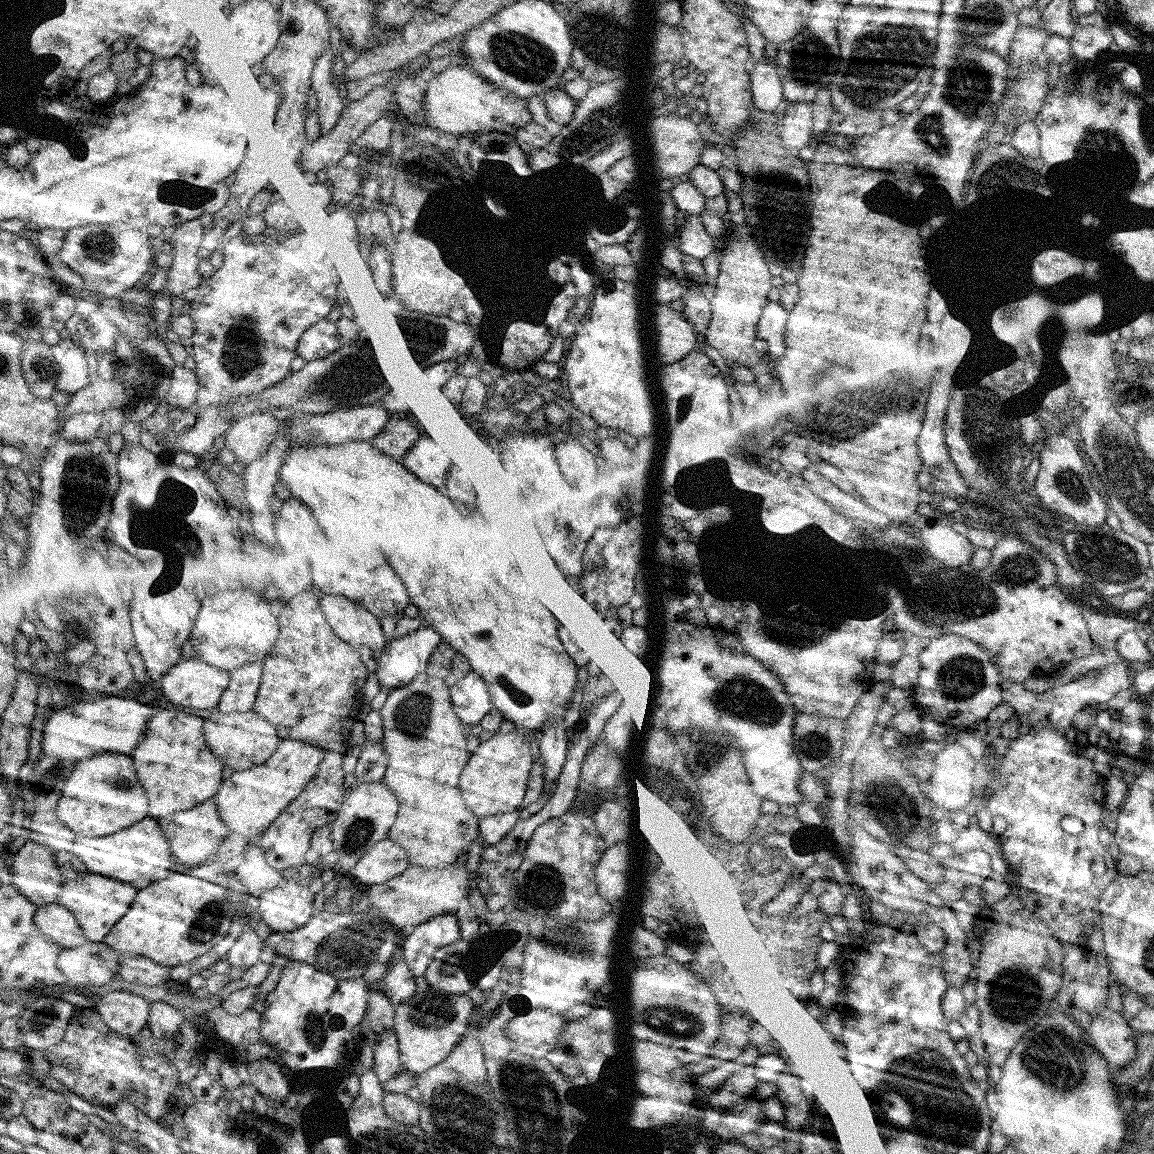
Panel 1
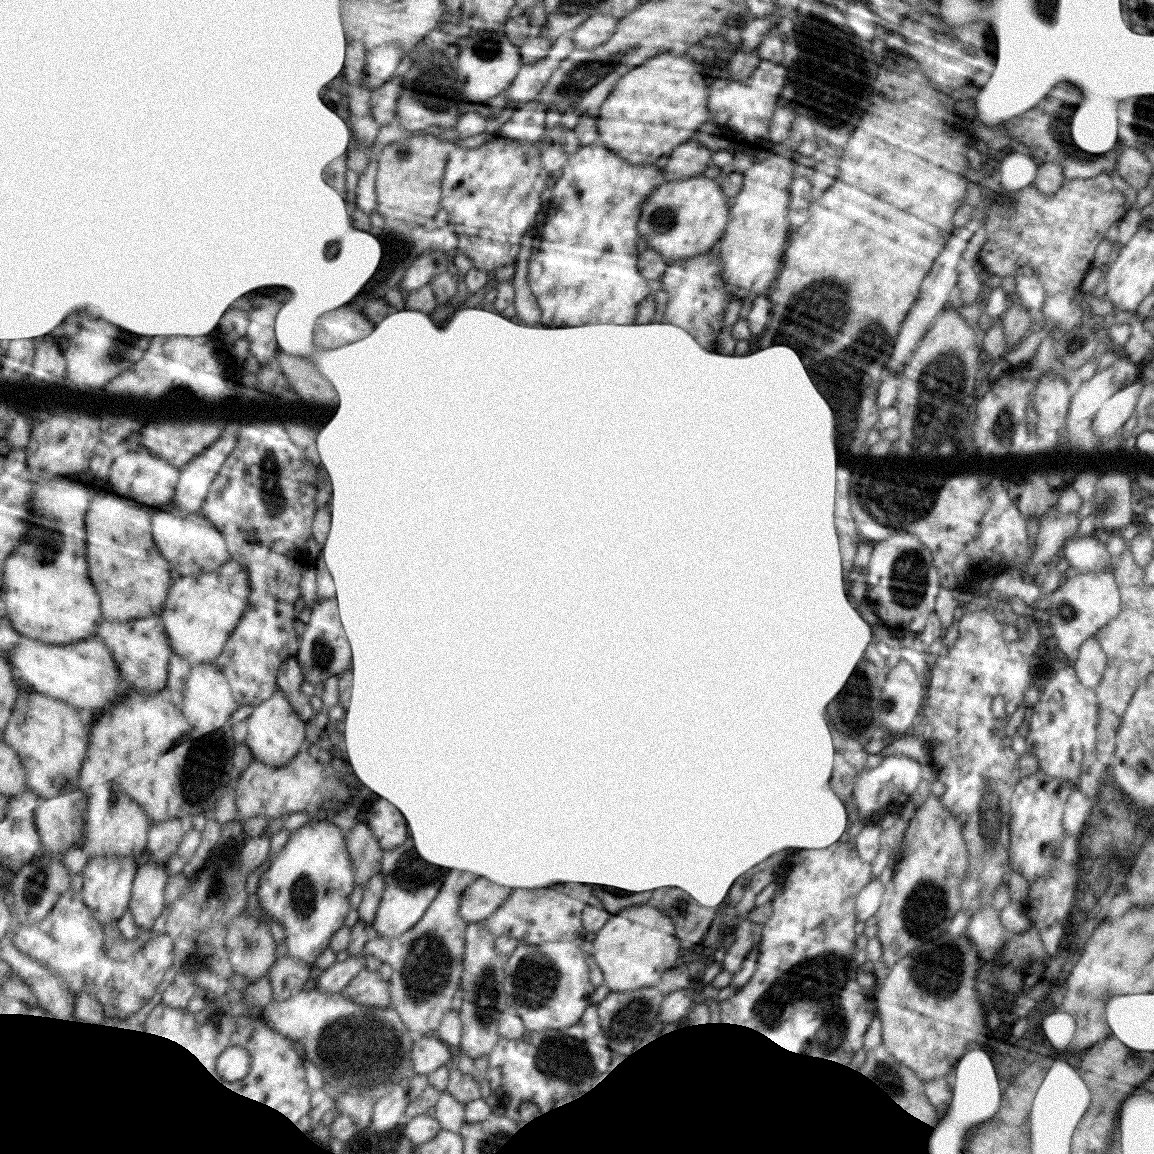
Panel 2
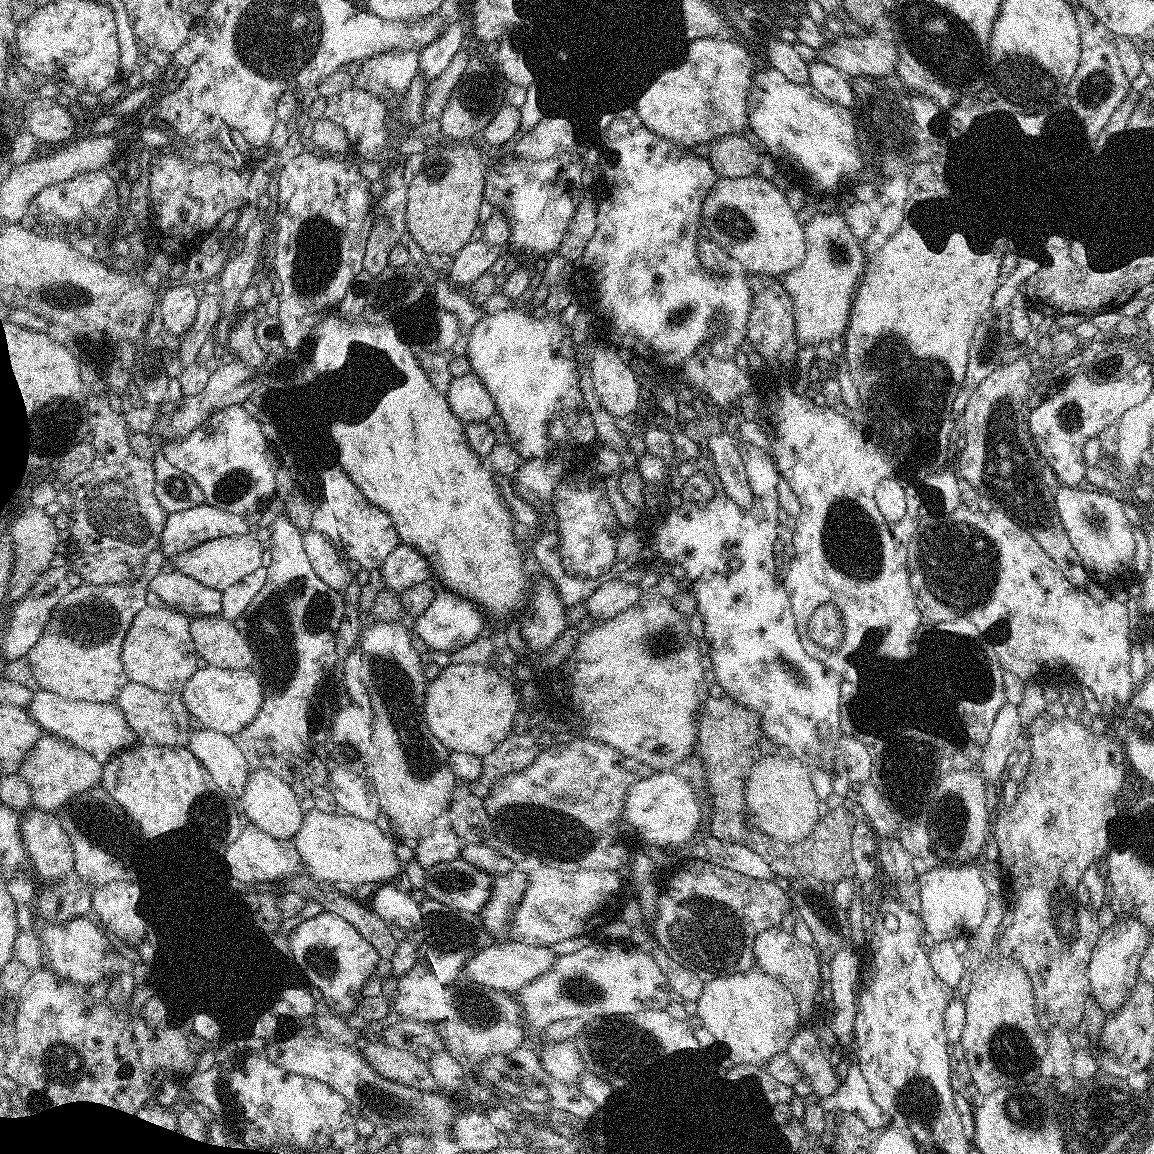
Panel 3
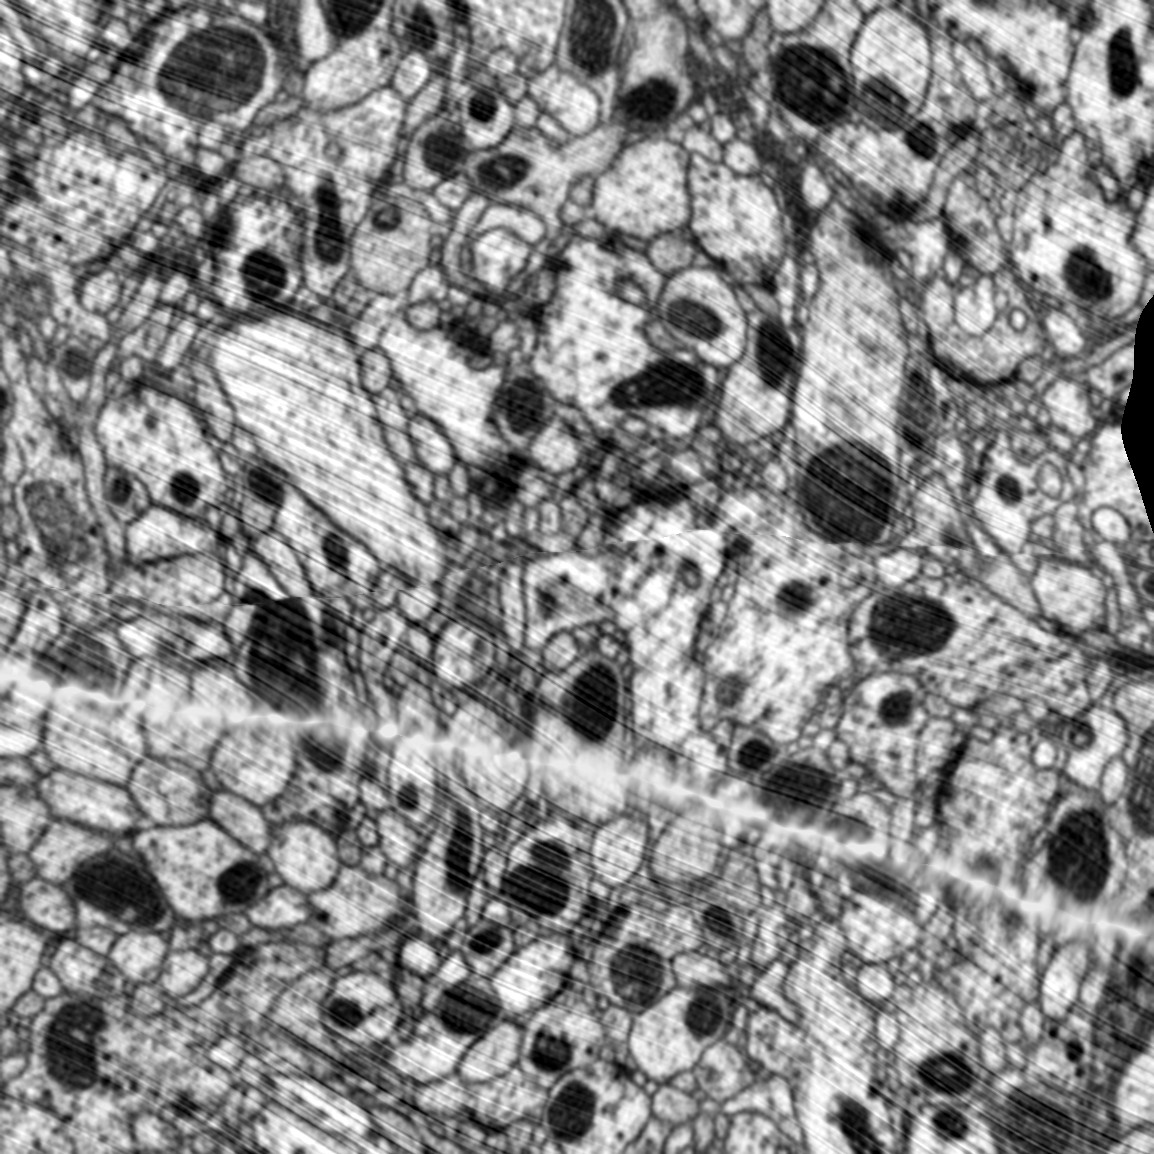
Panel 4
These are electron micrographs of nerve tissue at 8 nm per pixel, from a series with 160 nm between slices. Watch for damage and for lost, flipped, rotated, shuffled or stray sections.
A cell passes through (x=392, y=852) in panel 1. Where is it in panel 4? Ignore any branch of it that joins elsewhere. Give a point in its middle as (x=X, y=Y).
(x=400, y=841)

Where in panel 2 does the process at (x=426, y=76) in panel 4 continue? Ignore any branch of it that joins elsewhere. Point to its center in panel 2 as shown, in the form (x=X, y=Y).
(x=382, y=62)

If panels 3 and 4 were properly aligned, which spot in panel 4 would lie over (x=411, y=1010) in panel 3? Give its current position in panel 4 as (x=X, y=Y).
(x=433, y=1073)

